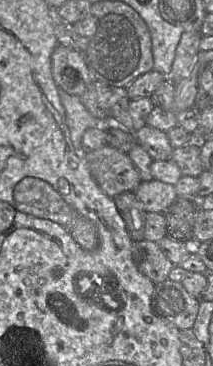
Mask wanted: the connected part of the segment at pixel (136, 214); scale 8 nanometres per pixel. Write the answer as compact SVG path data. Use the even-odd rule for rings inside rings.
M123 192L113 198L134 242L145 239L147 211L134 192Z

